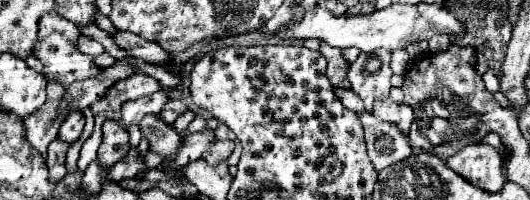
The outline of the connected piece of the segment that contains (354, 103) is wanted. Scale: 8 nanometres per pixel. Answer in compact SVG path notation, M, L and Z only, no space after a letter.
M335 88L335 94L339 96L339 100L341 100L341 104L345 104L345 108L349 108L349 110L353 110L353 112L363 112L365 108L363 108L363 102L355 96L355 92L351 92L351 90L343 90L343 88Z

